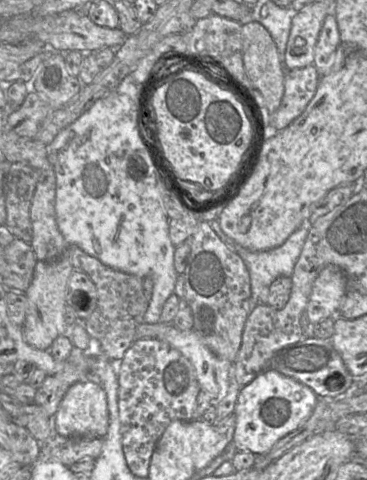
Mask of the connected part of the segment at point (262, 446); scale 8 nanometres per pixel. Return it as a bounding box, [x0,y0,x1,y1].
[232,368,318,454]

